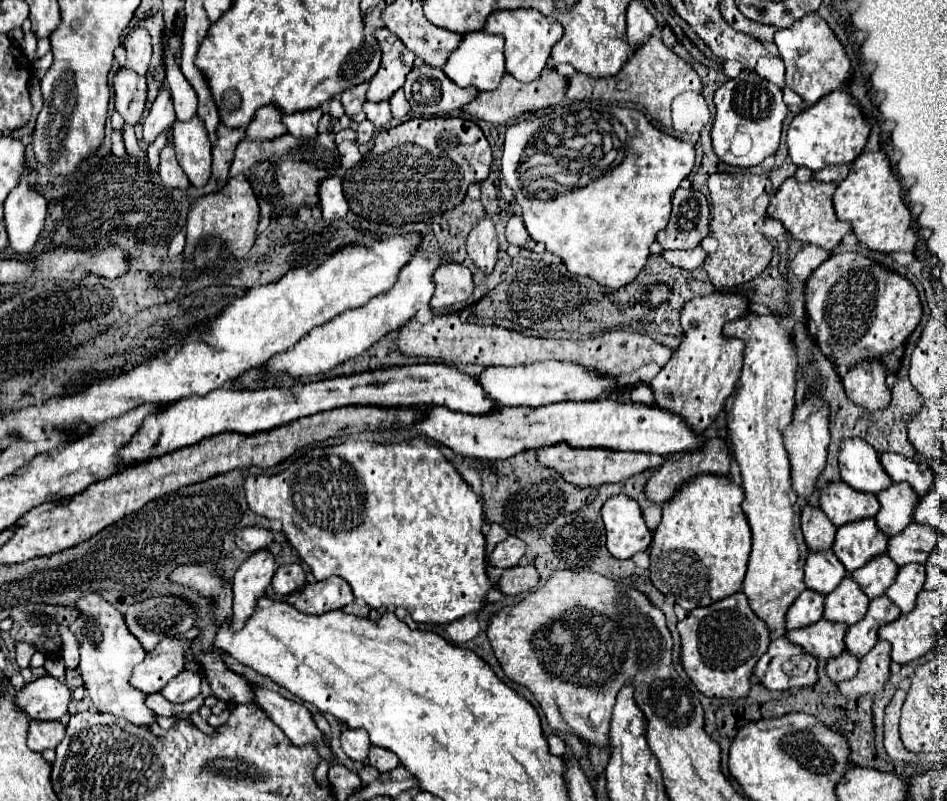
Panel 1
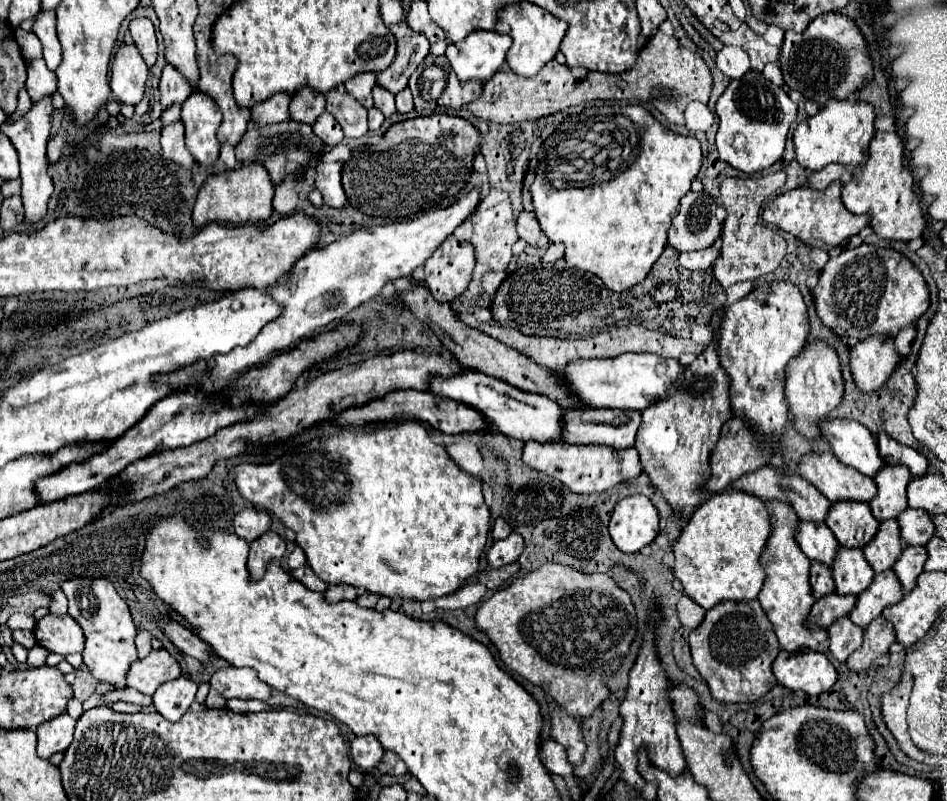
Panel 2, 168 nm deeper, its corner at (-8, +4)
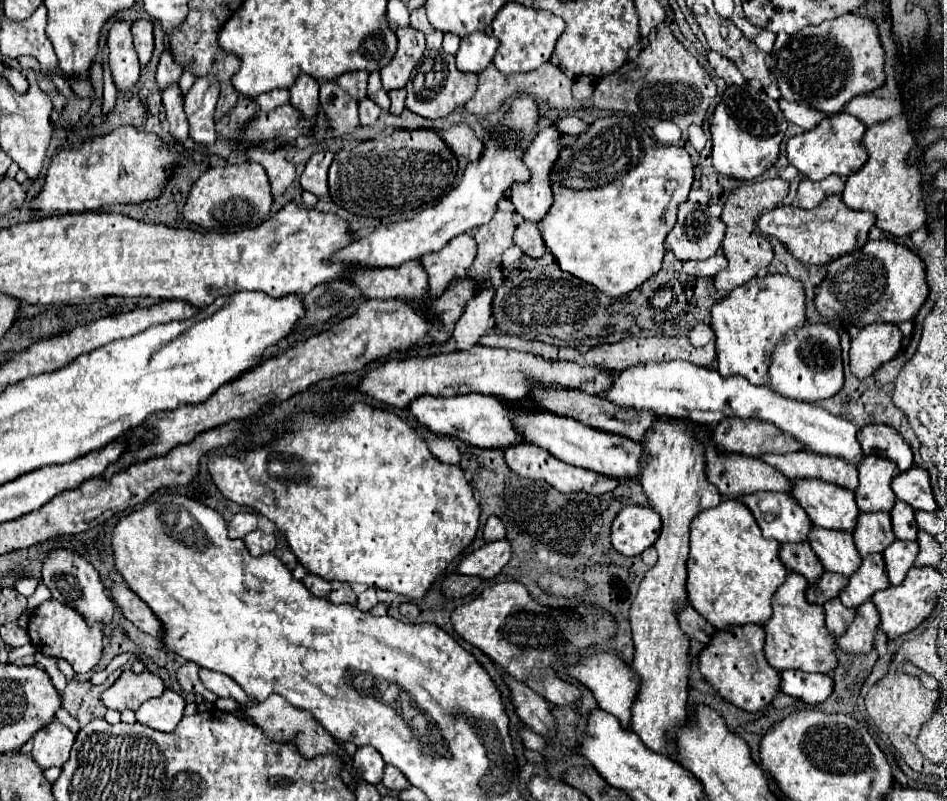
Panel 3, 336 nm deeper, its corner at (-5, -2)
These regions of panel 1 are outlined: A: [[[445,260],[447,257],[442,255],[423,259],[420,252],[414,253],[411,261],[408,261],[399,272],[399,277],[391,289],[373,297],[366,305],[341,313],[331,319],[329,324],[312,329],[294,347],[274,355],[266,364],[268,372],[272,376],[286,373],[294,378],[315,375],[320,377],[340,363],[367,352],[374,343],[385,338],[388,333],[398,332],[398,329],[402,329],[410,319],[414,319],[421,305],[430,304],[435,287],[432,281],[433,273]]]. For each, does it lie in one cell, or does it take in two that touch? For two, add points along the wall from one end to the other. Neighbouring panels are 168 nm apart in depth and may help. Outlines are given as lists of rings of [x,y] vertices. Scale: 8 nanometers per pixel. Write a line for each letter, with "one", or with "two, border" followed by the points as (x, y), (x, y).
A: one

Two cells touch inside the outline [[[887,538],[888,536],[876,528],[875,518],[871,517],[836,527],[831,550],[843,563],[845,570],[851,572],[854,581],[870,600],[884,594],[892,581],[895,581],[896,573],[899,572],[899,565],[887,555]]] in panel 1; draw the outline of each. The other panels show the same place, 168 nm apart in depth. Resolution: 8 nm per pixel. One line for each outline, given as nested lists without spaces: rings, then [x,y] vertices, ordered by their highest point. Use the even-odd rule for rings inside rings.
[[[868,517],[836,527],[831,550],[845,570],[852,572],[875,556],[886,553],[887,538],[876,528],[875,518]]]
[[[886,552],[875,556],[859,569],[852,571],[851,576],[871,600],[885,593],[887,587],[895,581],[898,572],[899,565]]]

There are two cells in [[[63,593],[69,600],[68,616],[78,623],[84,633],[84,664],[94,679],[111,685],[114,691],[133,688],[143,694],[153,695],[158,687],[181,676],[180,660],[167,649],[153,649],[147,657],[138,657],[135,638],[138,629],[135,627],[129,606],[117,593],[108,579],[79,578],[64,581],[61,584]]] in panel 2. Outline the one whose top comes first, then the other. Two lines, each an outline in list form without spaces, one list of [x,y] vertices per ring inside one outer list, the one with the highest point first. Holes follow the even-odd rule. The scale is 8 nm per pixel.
[[[108,579],[68,580],[61,584],[61,589],[69,600],[68,616],[78,623],[84,633],[84,664],[89,667],[94,679],[111,685],[114,691],[123,691],[127,688],[128,669],[140,659],[135,645],[138,629],[129,606]]]
[[[153,649],[147,657],[132,663],[127,673],[127,688],[153,695],[158,687],[181,676],[181,661],[167,649]]]

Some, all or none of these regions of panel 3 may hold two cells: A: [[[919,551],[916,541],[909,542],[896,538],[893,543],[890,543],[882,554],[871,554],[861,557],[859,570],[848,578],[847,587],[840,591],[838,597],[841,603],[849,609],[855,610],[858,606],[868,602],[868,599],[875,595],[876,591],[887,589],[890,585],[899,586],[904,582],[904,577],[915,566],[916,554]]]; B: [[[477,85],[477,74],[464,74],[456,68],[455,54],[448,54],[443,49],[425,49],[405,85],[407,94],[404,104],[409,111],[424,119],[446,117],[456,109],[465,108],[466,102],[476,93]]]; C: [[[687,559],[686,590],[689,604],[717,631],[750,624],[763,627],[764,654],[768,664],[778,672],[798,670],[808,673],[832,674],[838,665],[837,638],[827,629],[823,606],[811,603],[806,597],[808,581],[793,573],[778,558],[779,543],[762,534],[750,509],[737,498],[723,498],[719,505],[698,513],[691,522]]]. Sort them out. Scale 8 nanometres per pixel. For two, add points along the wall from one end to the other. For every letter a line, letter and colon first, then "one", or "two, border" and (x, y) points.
A: two, border (882, 554), (883, 569), (887, 580), (891, 584)
B: one
C: two, border (789, 571), (773, 592), (770, 599), (772, 613), (763, 626)

